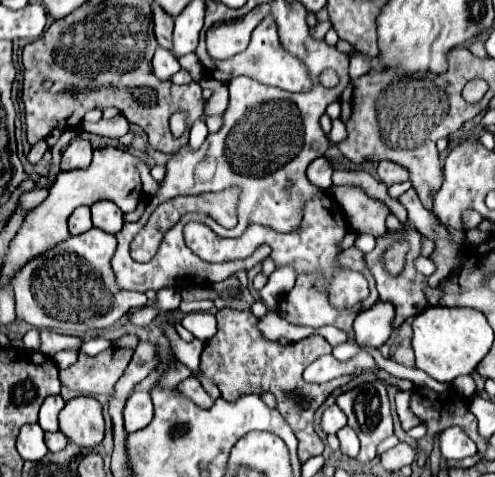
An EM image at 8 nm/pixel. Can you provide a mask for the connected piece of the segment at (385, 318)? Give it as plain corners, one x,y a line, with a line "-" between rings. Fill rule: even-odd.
377,300
375,306
355,318
355,340
359,344
369,344
375,348
383,346
393,332
393,320
395,306
391,306
391,302

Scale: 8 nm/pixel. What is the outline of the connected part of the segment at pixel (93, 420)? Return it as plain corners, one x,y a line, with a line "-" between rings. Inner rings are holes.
77,396
59,412
59,430
77,446
93,448
103,440
101,404
91,396

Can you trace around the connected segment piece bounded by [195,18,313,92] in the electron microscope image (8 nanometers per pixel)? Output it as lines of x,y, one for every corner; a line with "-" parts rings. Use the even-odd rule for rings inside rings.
265,18
251,34
251,46
229,58
229,60
213,60
209,58
207,50
205,50
205,42
201,38
197,50
195,50
199,62
203,64
205,72
209,72
211,78
217,78
218,81
227,83
231,78
240,75
246,75
252,79
261,82
261,84
267,84
267,86
277,86
281,90
287,90
287,92
307,92
311,90
313,82
311,82
311,76
307,76
307,66
303,66
303,62
299,62
299,58
287,54
287,50
283,50
283,44
279,42
277,38
277,28
273,26
271,18
-
275,40
275,42
273,42

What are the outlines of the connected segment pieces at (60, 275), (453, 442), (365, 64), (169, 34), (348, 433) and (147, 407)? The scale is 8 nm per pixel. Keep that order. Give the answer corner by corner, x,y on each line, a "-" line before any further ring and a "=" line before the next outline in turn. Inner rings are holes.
91,228
85,234
69,236
59,246
31,258
11,278
17,300
17,318
35,328
75,334
109,328
129,310
143,308
147,304
143,292
119,290
119,286
115,286
115,274
111,270
115,246
117,242
113,234
=
451,426
451,428
443,430
439,442
441,442
441,454
447,460
451,460
451,458
461,460
461,458
477,454
475,442
467,436
467,432
461,426
=
361,54
351,56
351,64
349,64
349,76
351,78
359,78
359,76
367,74
369,70
371,70
371,64
369,64
367,56
361,56
=
153,4
153,22
155,22
155,36
161,48
171,50
173,46
173,18
161,10
157,4
=
345,426
345,428
341,428
337,432
337,438
341,442
341,452
343,454
347,454
351,458
355,458
359,454
359,438
357,438
355,430
351,430
349,426
=
133,392
125,406
125,430
137,432
145,428
153,418
153,404
149,392

